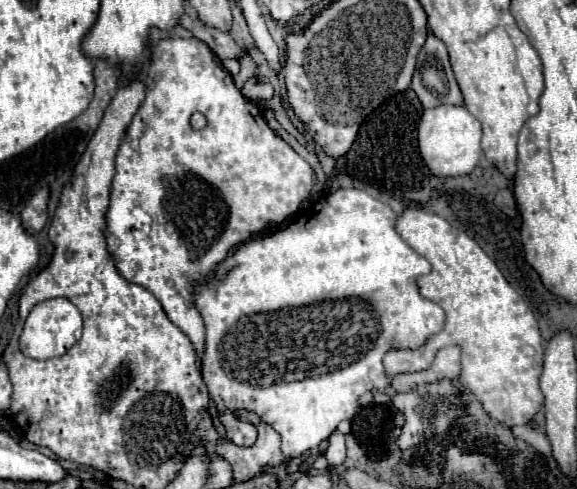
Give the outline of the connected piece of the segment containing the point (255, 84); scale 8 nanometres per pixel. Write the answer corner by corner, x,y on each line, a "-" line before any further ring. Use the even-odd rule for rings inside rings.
250,79
250,81
242,87
242,93
244,93
248,99
256,101
256,99
270,99
270,97
274,95
274,89
272,89
270,85
266,85
266,83
260,83
258,79

